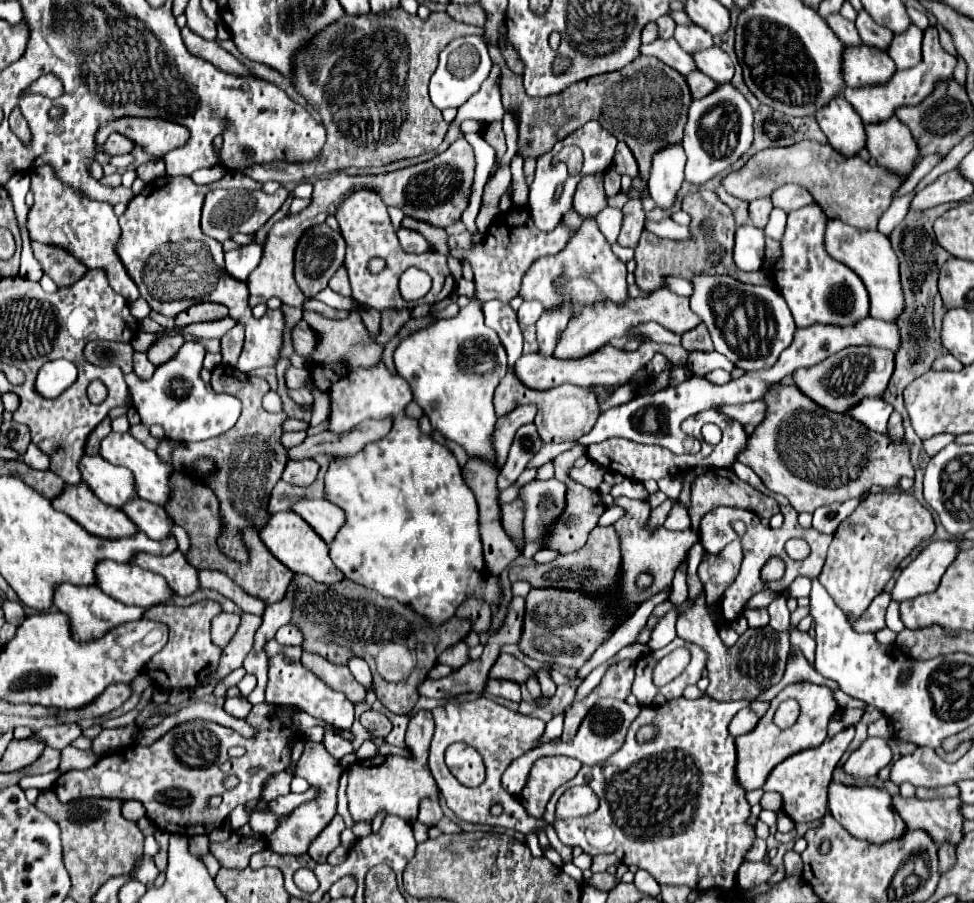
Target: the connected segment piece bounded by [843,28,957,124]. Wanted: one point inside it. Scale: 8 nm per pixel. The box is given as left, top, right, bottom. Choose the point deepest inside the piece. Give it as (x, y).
(874, 104)

